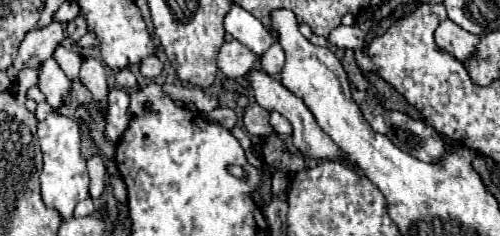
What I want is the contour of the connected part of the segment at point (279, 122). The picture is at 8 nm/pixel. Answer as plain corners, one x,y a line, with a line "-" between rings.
271,113
271,125
273,125
273,129
275,129
275,133
279,133
279,135
291,135
291,123
285,119
285,117
281,117
279,113

